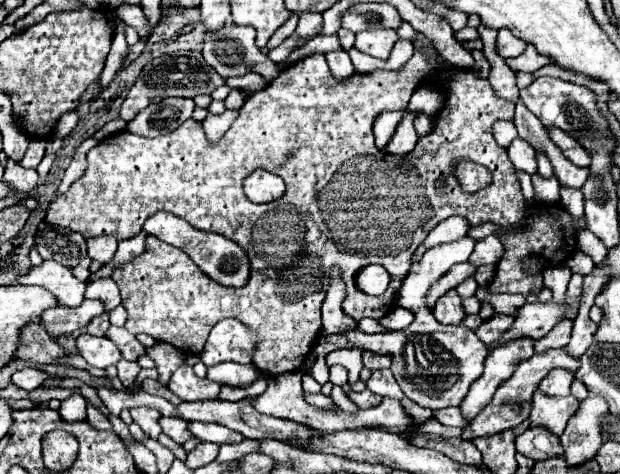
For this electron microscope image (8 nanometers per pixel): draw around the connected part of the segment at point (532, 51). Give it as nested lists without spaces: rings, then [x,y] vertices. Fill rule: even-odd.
[[[528,44],[524,54],[520,54],[518,58],[506,60],[506,64],[516,72],[534,72],[534,70],[540,70],[542,66],[546,66],[546,64],[552,64],[552,58],[546,56],[546,54],[540,54],[534,44]]]

